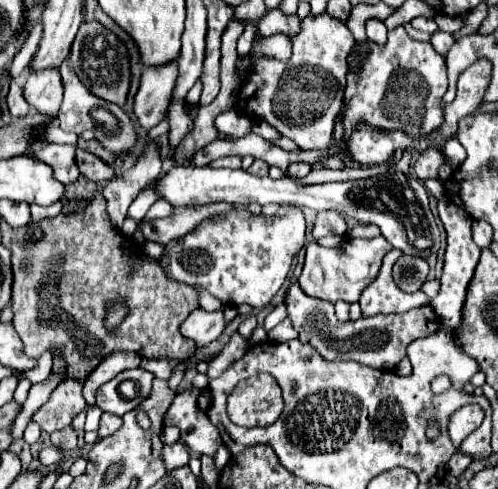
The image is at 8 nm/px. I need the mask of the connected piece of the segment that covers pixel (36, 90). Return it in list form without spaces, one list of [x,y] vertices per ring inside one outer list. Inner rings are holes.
[[[43,69],[27,73],[25,81],[25,101],[33,105],[43,117],[57,119],[59,105],[63,101],[63,83],[57,69]]]

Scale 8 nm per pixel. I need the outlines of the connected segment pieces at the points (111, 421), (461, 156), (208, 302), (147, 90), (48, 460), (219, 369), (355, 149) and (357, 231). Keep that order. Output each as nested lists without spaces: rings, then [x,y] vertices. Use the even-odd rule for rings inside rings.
[[[103,413],[101,417],[101,427],[99,427],[99,439],[105,439],[109,435],[113,435],[115,431],[119,431],[123,425],[123,419],[111,413]]]
[[[451,137],[447,143],[445,143],[445,157],[447,157],[453,166],[453,170],[458,169],[463,161],[466,158],[466,152],[463,147],[461,147],[461,143],[455,139],[455,137]]]
[[[197,289],[197,291],[199,291],[201,307],[203,307],[205,311],[219,311],[219,309],[223,309],[223,303],[219,303],[219,301],[217,301],[217,297],[207,295],[207,291],[201,291],[201,289]]]
[[[177,63],[161,65],[157,69],[145,69],[141,75],[139,91],[133,101],[133,111],[139,125],[149,131],[159,121],[165,119],[167,103],[171,99],[171,89],[177,79]]]
[[[55,447],[44,448],[39,454],[39,461],[46,467],[53,467],[63,458],[61,450]]]
[[[235,333],[233,337],[231,337],[231,341],[223,347],[223,351],[209,363],[209,371],[207,371],[207,377],[209,379],[215,379],[215,377],[219,377],[233,361],[237,361],[239,357],[243,357],[243,353],[245,353],[245,347],[247,347],[247,343],[245,343],[245,339],[239,335],[239,333]]]
[[[361,125],[347,143],[347,149],[353,155],[353,161],[361,165],[383,165],[385,161],[393,159],[397,149],[409,149],[411,145],[413,139],[403,131],[379,131]]]
[[[357,225],[349,237],[361,237],[361,239],[373,239],[373,237],[379,237],[379,227],[377,225]]]

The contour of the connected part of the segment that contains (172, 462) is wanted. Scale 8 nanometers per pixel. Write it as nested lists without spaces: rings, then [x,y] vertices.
[[[177,441],[177,443],[173,443],[173,445],[163,445],[163,449],[161,449],[161,459],[163,459],[165,467],[167,467],[169,471],[173,471],[173,469],[183,467],[183,465],[189,463],[189,451],[187,451],[187,447],[185,447],[181,441]]]

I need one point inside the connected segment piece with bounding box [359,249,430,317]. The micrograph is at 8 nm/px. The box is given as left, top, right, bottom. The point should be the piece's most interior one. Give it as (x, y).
(381, 297)

